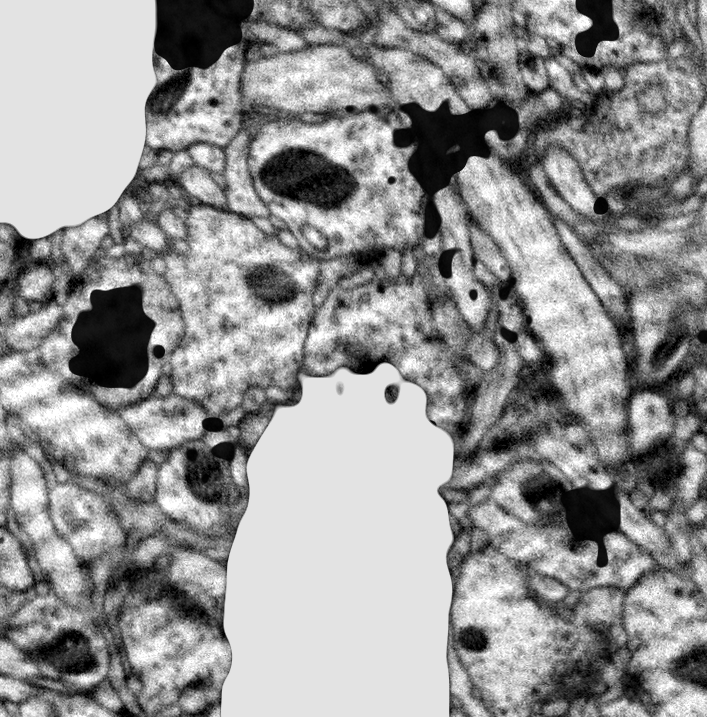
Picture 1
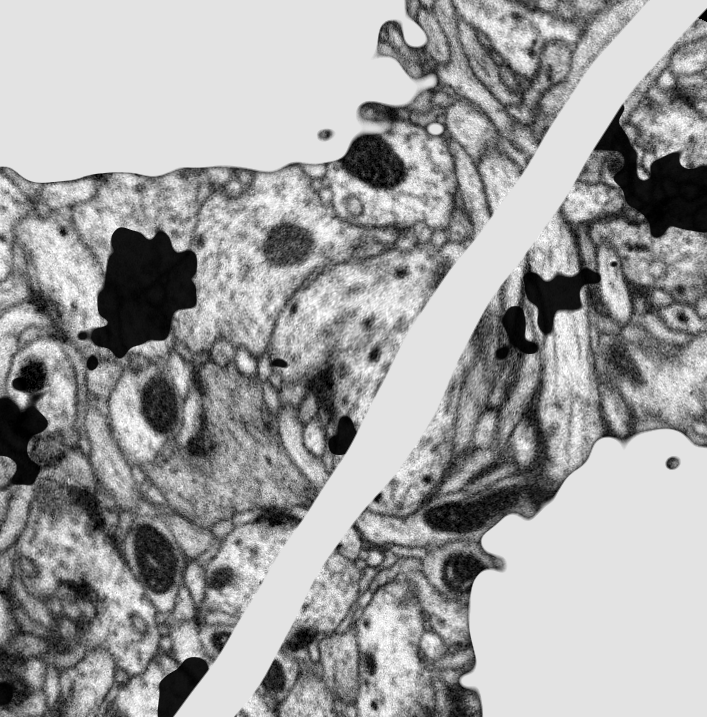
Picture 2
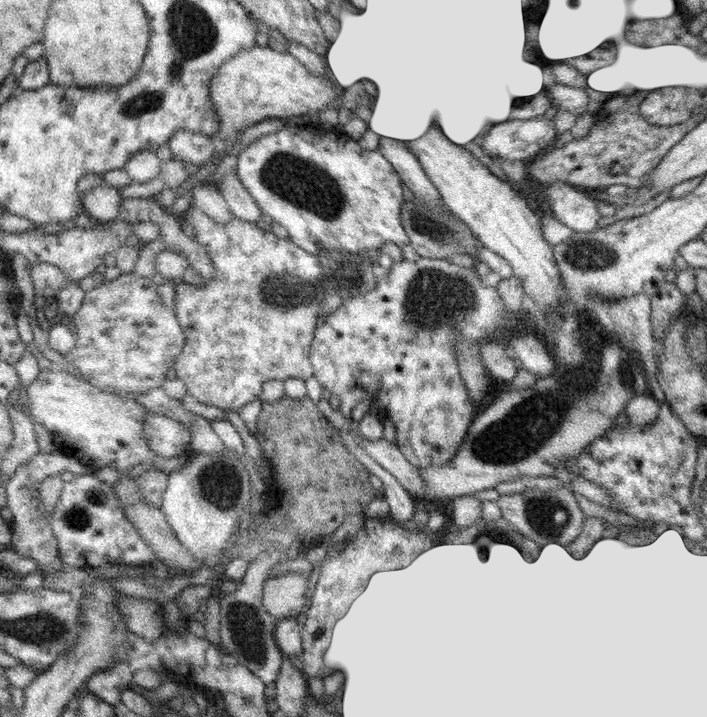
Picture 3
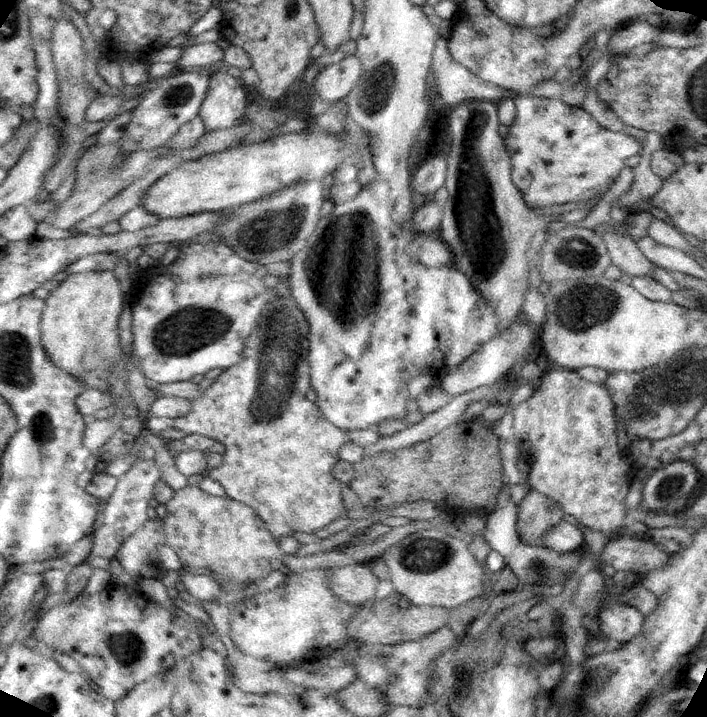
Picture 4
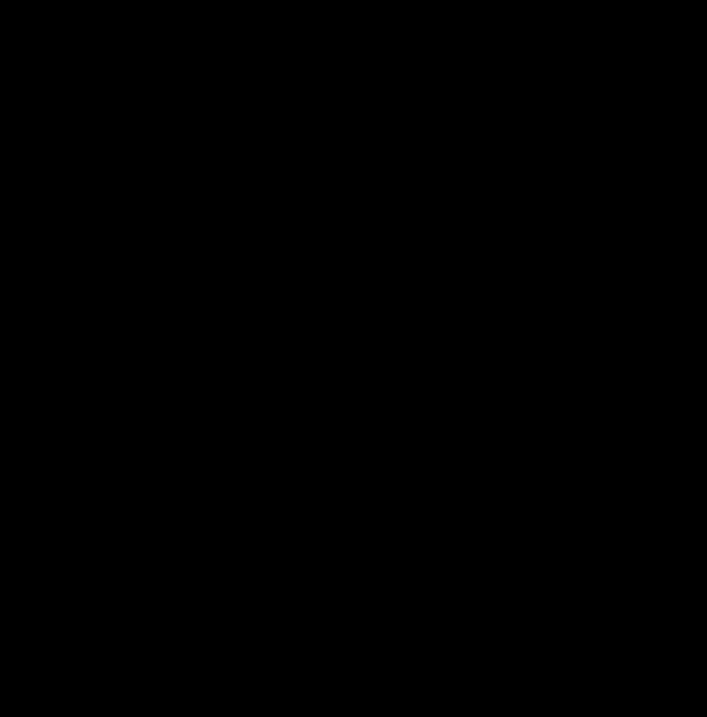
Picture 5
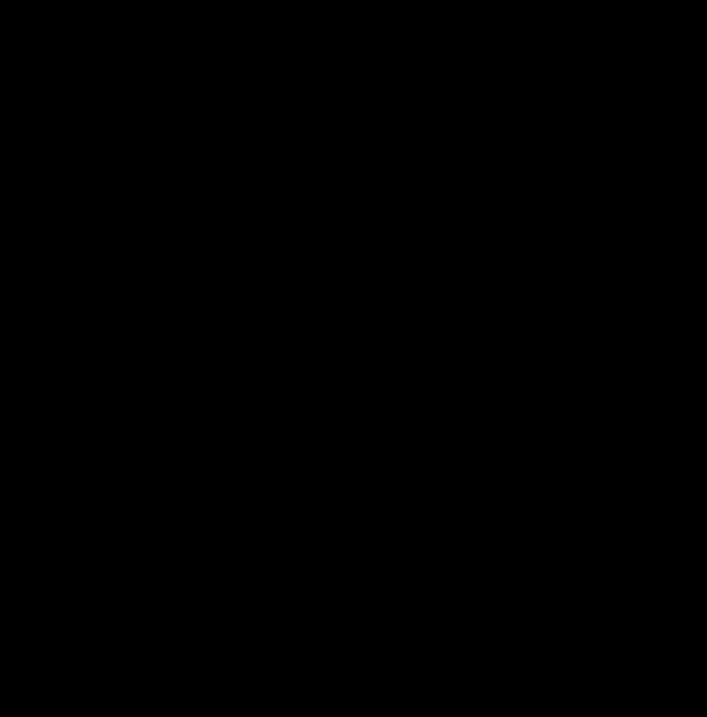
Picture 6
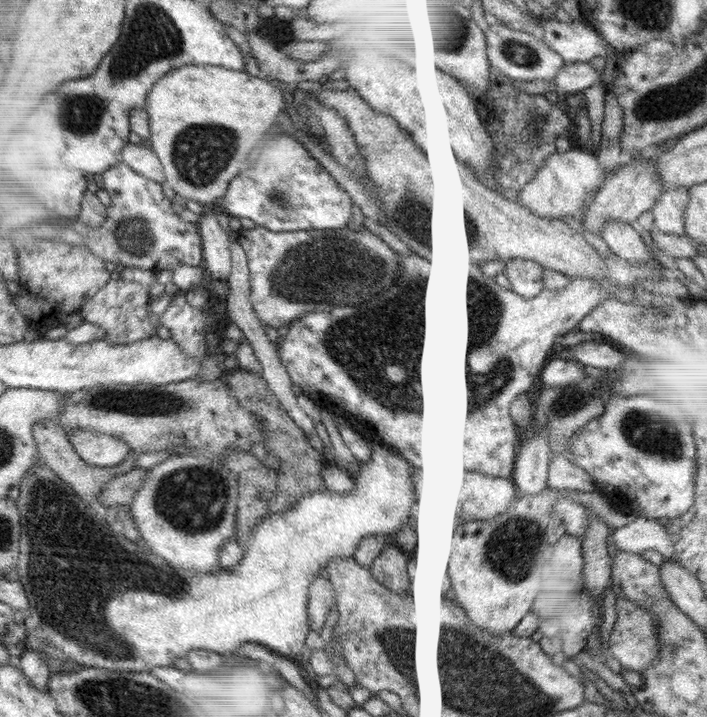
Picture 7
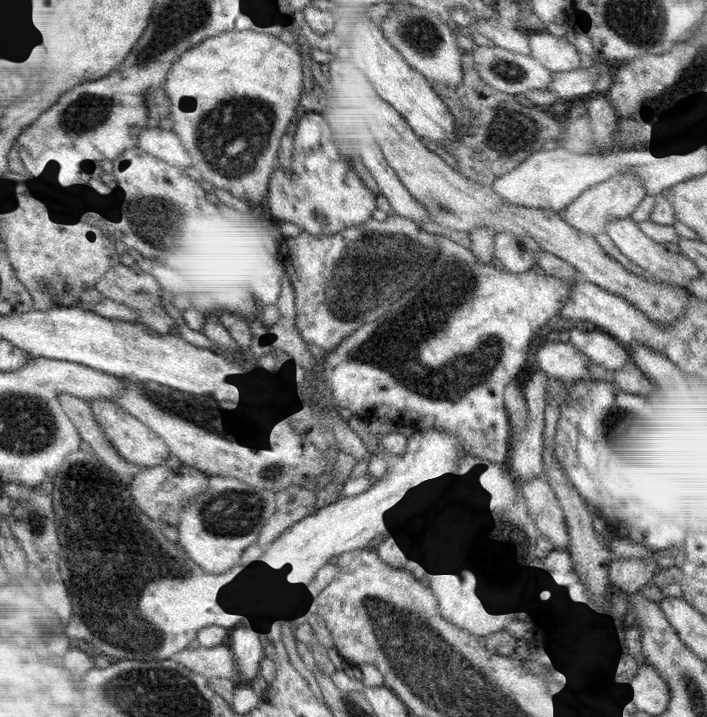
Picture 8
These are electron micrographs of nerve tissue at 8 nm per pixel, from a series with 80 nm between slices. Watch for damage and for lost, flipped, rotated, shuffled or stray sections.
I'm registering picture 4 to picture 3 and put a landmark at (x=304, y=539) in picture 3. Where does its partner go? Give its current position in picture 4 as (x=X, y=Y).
(x=498, y=496)

